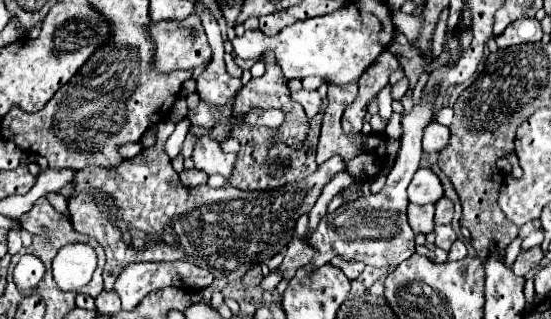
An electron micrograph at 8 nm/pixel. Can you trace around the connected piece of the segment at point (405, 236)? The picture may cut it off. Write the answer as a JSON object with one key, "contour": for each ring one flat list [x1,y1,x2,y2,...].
{"contour":[[433,87,433,91,419,99,419,103,403,115,403,135,401,135,401,149,397,151,395,165,391,173,387,175,385,187,377,195,359,197,353,203,341,205,337,211,327,213,317,231,311,239,291,239,285,249,285,259,281,263,283,279,293,279,295,271,303,265,325,265,335,255,339,255,345,261,363,261,373,267,389,267,395,269,399,263,409,259,415,253,415,235,407,223,407,187,419,169,421,159,421,137,423,129,427,127,429,119,433,119,433,101,439,93,439,87]]}

